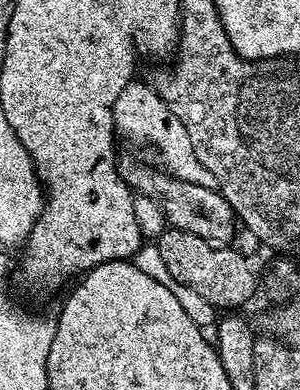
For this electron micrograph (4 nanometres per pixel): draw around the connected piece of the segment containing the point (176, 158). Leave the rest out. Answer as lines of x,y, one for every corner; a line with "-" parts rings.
140,81
128,83
115,97
113,102
113,126
118,132
121,131
129,139
134,139
137,143
146,143
149,147
157,150
157,155
161,158
160,166
176,179
191,181
191,185
203,185
203,189
218,189
215,181
215,173
195,157
195,149
191,145
191,137
187,137
187,129
171,109
167,109
167,101
159,97
159,93
149,84

